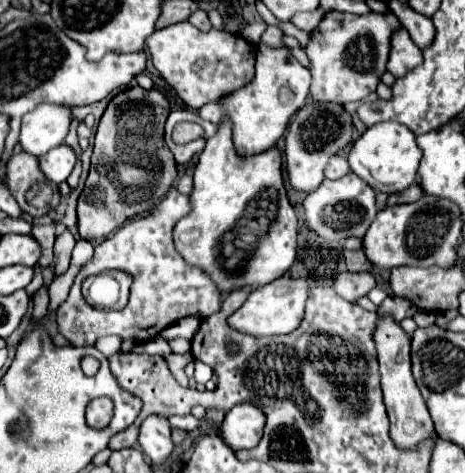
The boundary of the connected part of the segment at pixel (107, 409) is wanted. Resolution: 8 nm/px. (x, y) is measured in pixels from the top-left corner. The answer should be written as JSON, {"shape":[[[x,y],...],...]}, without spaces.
{"shape":[[[97,398],[87,406],[87,422],[95,428],[105,426],[105,422],[111,420],[111,414],[113,414],[113,408],[109,398]]]}

